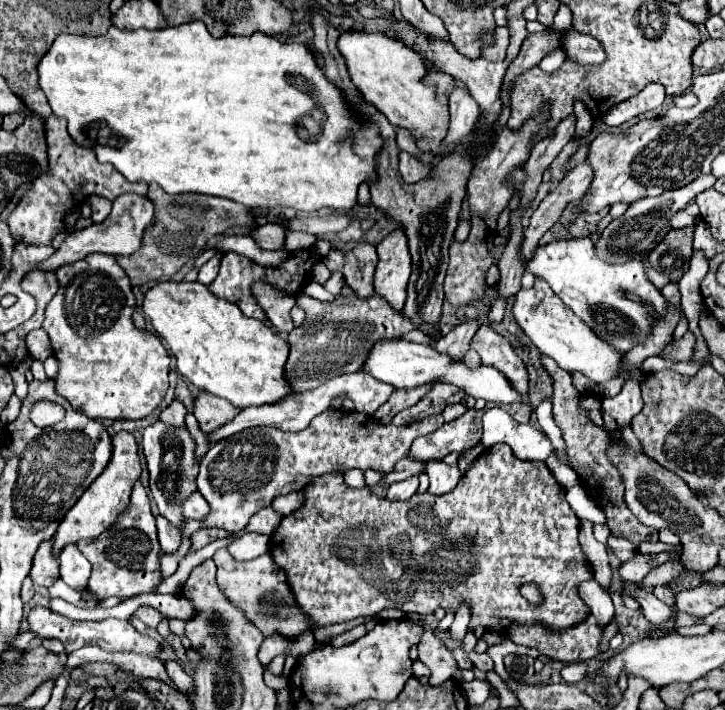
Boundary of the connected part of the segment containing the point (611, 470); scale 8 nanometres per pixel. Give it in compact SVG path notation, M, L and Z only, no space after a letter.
M540 355L540 361L552 379L554 421L562 431L568 461L574 467L574 471L580 475L580 485L584 489L588 489L594 503L602 509L602 513L606 515L606 525L612 529L612 533L616 533L616 537L628 537L628 541L632 541L632 545L636 545L636 547L640 547L640 543L644 543L644 541L656 543L658 531L652 527L644 527L626 507L622 477L620 477L618 469L606 457L606 447L610 443L610 435L604 433L604 429L600 429L598 425L592 425L592 421L588 421L588 413L584 413L584 409L580 409L580 391L574 387L572 375L566 373L564 369L560 369L556 365L556 361L552 361L552 357L548 357L548 355Z

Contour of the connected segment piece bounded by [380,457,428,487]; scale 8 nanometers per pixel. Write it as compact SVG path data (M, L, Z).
M406 457L406 459L402 459L402 461L396 463L394 471L388 473L386 479L384 479L380 485L386 487L386 485L390 485L390 483L394 483L394 481L408 479L408 477L412 477L412 475L420 475L420 473L426 471L426 463L428 463L428 461L412 461L412 457Z

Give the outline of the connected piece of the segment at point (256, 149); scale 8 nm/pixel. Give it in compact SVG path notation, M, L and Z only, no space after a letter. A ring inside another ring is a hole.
M190 21L188 25L176 25L176 27L164 27L164 29L156 29L156 31L146 31L146 29L138 29L138 31L122 31L118 27L110 27L106 35L100 35L100 37L80 37L80 35L60 35L56 37L56 41L52 43L52 47L48 49L48 53L40 59L38 63L38 83L40 83L40 89L44 91L44 95L48 97L48 103L52 107L52 113L60 119L66 119L68 121L68 133L70 137L86 147L86 149L94 149L96 157L100 163L112 163L116 165L116 169L128 179L128 181L146 181L146 183L158 183L166 193L170 195L180 195L180 193L202 193L202 195L216 195L216 197L224 197L224 199L232 199L236 203L242 203L246 205L248 209L254 209L254 207L262 207L262 209L274 209L278 205L286 205L286 207L294 207L298 211L316 211L320 207L330 207L330 209L352 209L356 205L356 193L358 193L358 187L360 183L364 181L372 181L372 173L374 173L374 155L376 155L376 149L380 149L382 145L382 137L378 133L376 127L362 127L360 123L356 123L356 119L352 117L342 93L326 79L326 75L322 73L322 69L316 65L312 53L300 45L300 43L280 43L276 37L268 37L264 33L254 33L250 37L222 37L222 39L216 39L208 33L206 25L202 21Z

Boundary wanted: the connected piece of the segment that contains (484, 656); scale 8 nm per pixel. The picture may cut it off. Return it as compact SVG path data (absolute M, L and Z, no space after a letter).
M472 651L468 657L470 657L470 661L472 661L478 669L482 669L482 671L488 671L488 669L494 667L494 661L492 661L492 657L490 657L488 653L476 653L476 651Z

